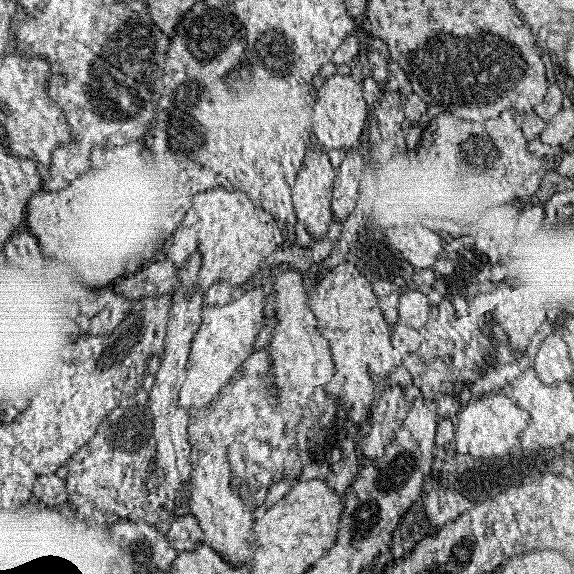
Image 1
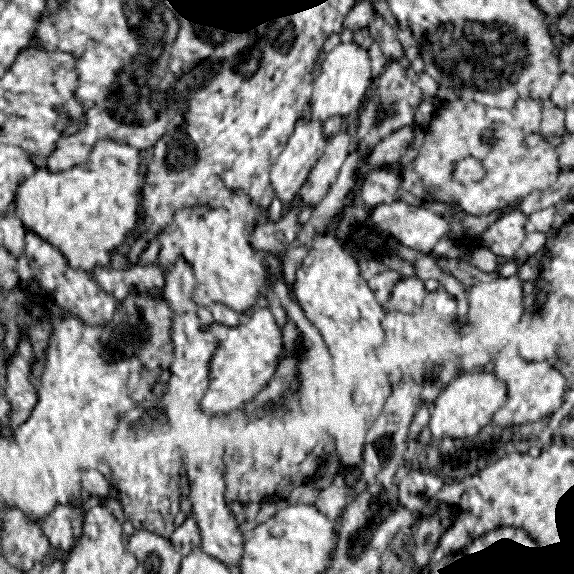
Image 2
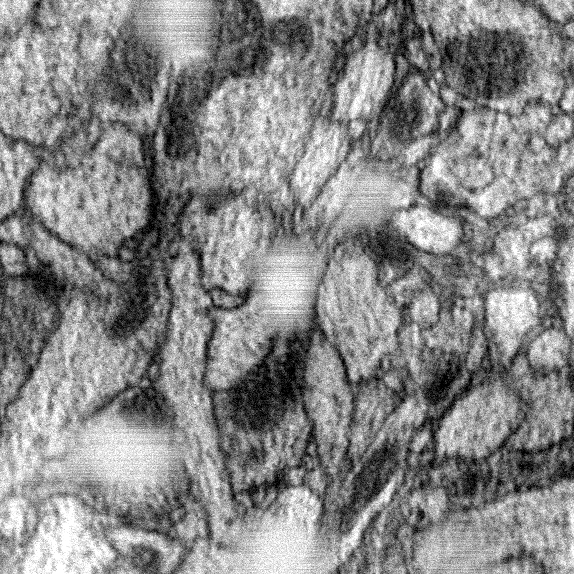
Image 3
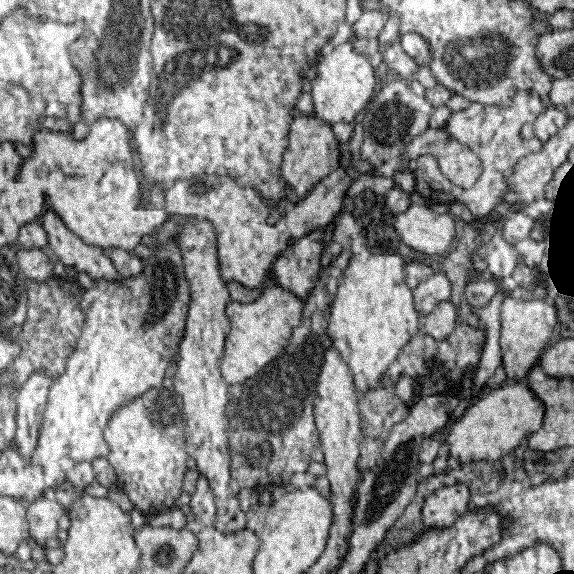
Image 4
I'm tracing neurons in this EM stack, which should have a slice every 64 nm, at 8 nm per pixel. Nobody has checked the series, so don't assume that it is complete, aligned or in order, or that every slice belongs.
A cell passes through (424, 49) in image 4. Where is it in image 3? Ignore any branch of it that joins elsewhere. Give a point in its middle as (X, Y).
(430, 44)

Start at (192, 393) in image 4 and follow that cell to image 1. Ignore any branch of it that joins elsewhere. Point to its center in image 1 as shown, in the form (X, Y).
(228, 528)

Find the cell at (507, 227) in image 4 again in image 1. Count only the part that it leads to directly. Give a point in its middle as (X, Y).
(529, 222)

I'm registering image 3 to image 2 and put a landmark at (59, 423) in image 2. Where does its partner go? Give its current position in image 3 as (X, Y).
(45, 402)

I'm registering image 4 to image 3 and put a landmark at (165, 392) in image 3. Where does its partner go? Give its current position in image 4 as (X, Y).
(184, 390)

